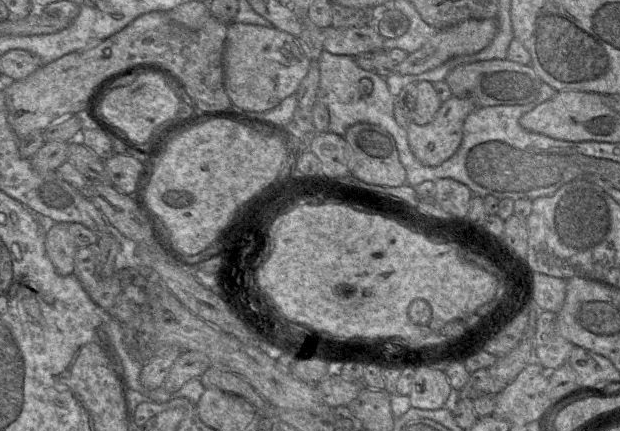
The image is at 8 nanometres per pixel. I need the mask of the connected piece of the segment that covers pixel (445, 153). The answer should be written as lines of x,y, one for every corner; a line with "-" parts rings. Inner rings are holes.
452,96
442,102
441,107
431,122
417,125
409,121
395,99
394,116
397,123
406,127
410,149
415,157
426,166
438,166
448,160
458,150
463,136
463,125
468,115
477,108
476,104
467,97

